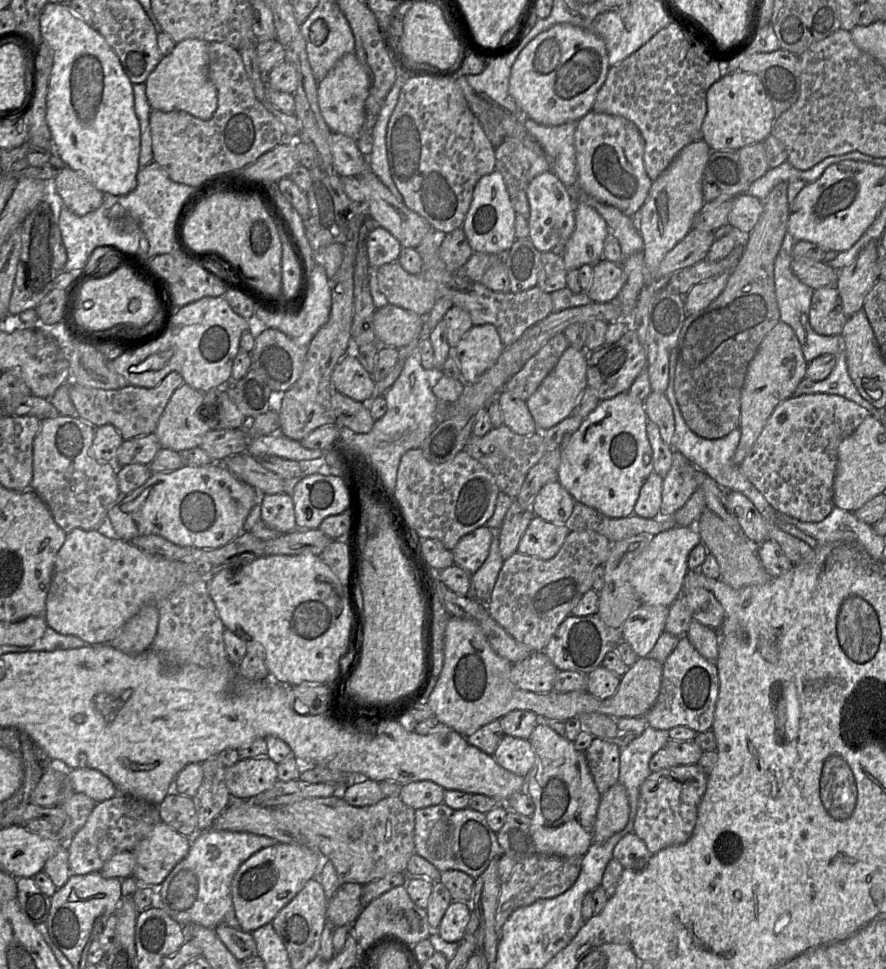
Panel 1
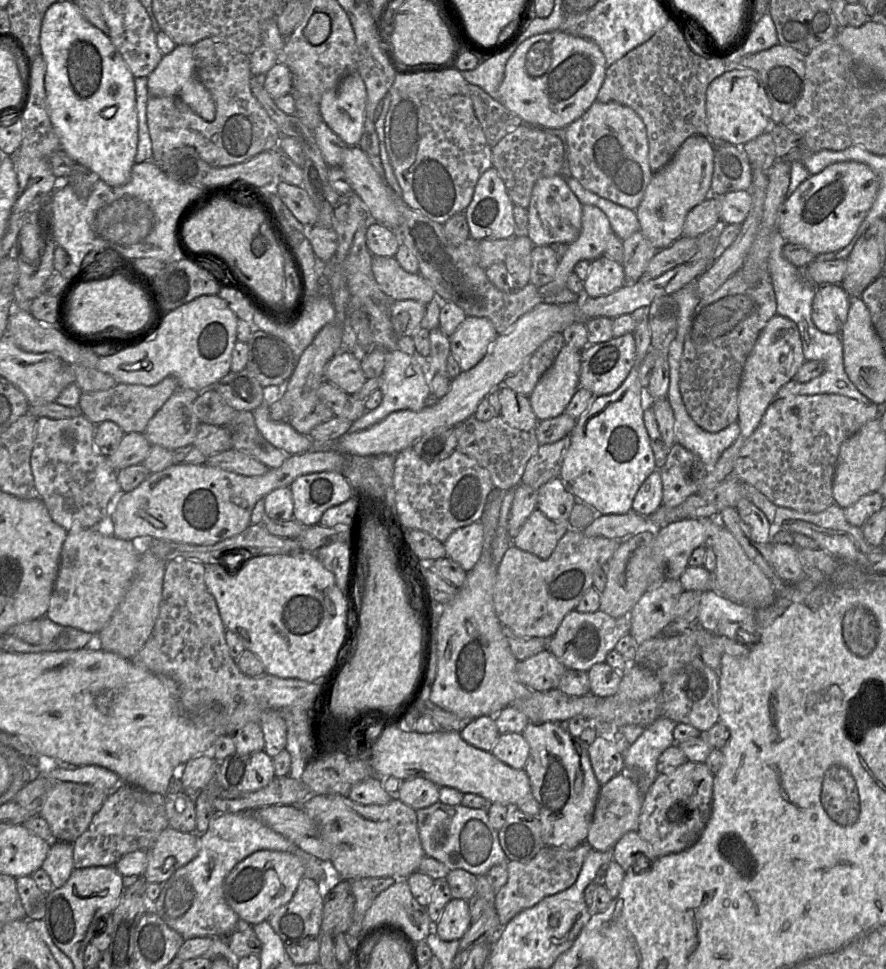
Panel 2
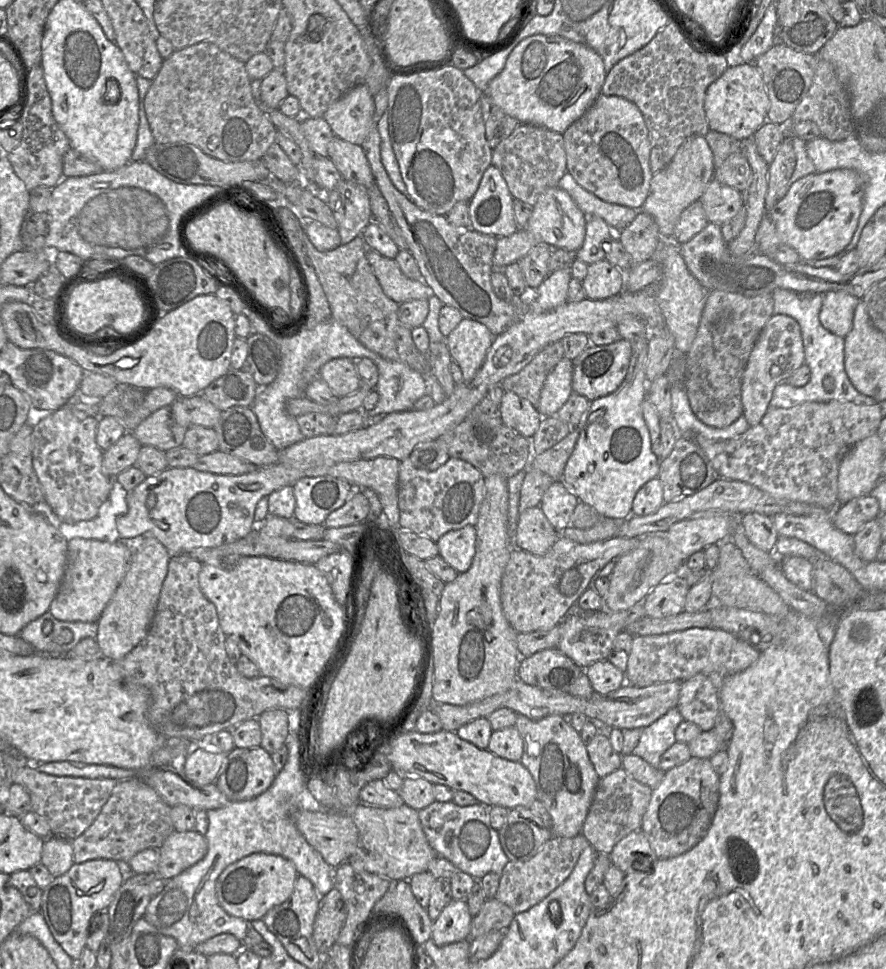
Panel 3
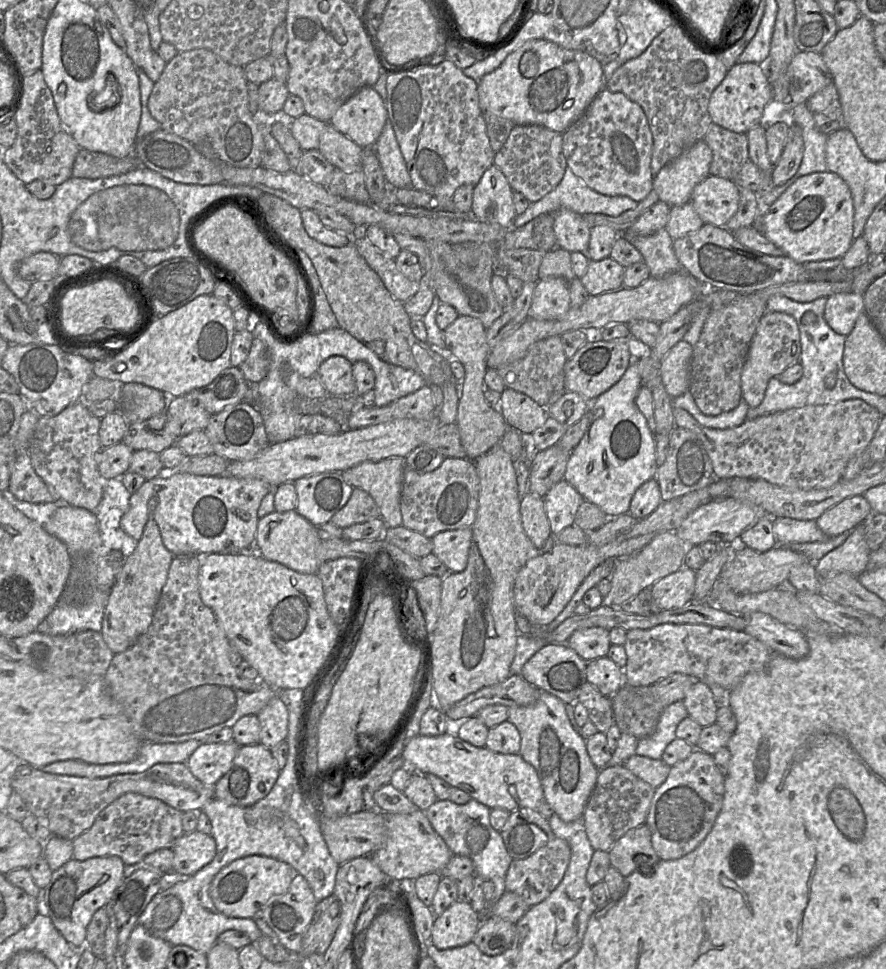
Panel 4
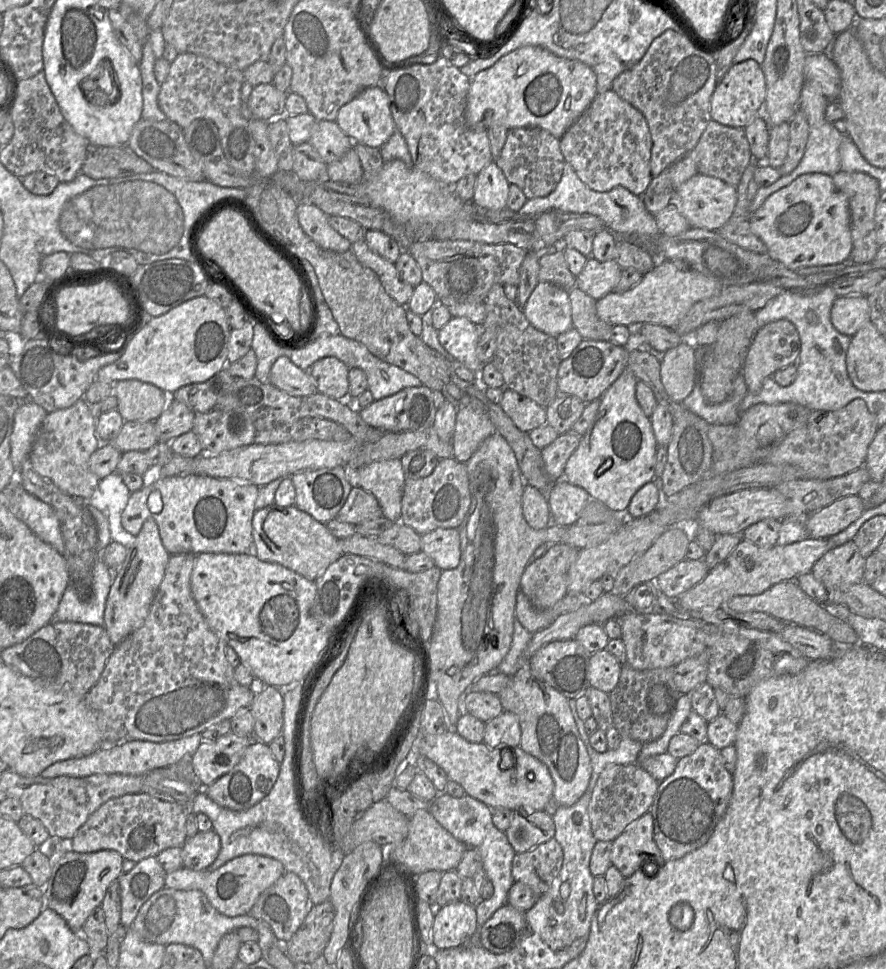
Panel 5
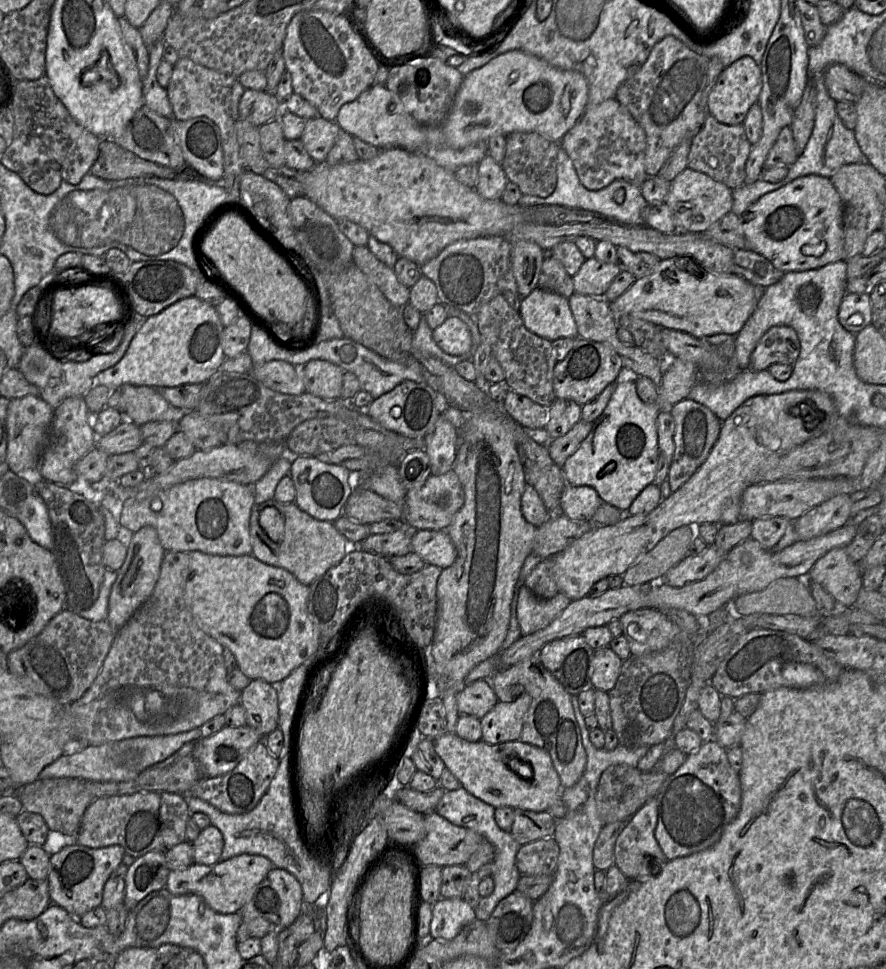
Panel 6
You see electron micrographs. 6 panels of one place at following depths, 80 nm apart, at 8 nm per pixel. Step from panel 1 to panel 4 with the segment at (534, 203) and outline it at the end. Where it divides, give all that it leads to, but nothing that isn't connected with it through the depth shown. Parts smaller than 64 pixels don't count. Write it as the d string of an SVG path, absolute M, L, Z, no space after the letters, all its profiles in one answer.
M560 209L553 213L553 217L556 247L570 253L586 253L590 240L590 228L583 216L569 209Z

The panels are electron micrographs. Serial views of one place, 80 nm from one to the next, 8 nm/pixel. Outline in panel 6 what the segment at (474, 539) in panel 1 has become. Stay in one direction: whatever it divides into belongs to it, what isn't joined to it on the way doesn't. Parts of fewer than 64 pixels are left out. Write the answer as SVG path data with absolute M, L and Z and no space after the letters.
M412 530L411 544L426 564L445 569L456 559L455 546L446 530Z

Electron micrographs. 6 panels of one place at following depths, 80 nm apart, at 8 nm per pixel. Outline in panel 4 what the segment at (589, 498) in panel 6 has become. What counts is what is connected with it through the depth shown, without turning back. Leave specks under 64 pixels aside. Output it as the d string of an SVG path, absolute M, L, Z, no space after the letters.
M564 479L553 485L543 496L552 534L574 525L577 510L584 498Z

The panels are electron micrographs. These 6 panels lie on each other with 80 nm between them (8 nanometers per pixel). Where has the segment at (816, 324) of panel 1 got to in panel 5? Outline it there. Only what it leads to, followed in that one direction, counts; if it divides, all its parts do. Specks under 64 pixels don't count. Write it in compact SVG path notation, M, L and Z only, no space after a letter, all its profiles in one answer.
M865 296L837 297L831 308L831 322L841 334L854 336L870 321L870 307Z

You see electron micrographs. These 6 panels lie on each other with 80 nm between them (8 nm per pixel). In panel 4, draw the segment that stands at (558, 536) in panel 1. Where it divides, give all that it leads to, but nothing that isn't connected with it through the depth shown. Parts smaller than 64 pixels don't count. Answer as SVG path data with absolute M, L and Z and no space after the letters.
M531 492L527 493L521 499L520 514L526 535L536 549L541 549L546 540L553 536L543 497Z

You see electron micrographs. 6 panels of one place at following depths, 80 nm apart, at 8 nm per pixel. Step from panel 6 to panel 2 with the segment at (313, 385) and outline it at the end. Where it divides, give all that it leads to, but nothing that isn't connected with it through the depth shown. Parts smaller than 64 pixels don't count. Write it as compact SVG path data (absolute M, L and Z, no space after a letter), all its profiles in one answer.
M347 350L339 351L325 367L325 381L349 395L356 394L367 381L361 367L361 357Z

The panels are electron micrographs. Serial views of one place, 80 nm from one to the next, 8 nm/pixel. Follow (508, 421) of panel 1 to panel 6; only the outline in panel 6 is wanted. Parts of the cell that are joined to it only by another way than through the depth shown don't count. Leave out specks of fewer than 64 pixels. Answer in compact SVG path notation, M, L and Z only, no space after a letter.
M509 390L502 403L505 411L523 428L545 428L548 410L530 398Z

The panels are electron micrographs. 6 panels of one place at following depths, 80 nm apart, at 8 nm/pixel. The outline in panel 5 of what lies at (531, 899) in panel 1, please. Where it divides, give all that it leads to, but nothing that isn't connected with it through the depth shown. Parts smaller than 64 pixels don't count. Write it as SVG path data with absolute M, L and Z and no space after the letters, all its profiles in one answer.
M554 838L530 851L516 854L511 870L514 882L522 882L542 896L559 874L563 858L563 850Z

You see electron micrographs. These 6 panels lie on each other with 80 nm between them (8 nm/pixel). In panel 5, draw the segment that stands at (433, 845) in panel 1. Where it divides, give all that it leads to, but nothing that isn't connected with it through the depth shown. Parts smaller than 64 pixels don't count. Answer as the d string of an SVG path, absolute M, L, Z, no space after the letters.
M446 792L439 793L428 808L428 811L443 828L457 840L463 842L467 848L476 849L482 858L483 870L487 879L493 884L494 893L490 898L480 900L475 907L479 928L500 907L507 903L509 889L514 883L511 870L512 861L516 853L509 843L505 832L500 831L493 824L492 810L483 802L467 794L461 798L455 798Z

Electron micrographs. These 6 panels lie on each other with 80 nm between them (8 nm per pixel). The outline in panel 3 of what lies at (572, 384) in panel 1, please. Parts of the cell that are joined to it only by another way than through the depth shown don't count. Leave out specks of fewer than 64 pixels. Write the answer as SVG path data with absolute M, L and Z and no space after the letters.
M563 356L547 375L537 410L542 417L555 415L572 393L572 360Z

